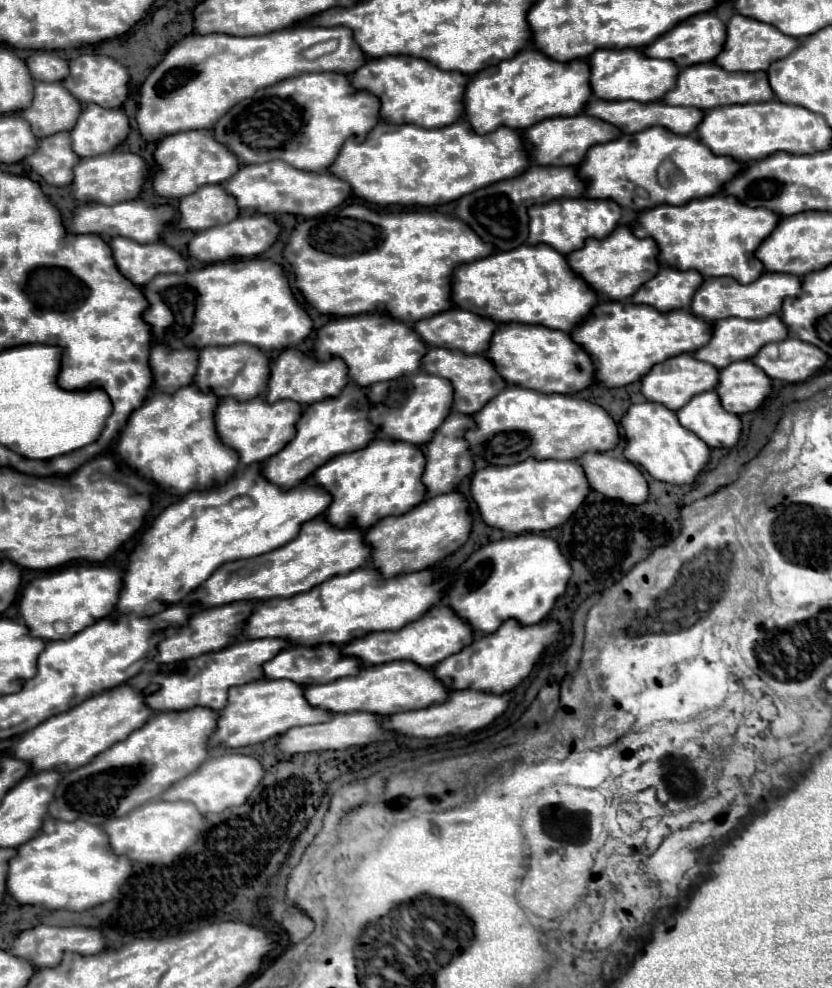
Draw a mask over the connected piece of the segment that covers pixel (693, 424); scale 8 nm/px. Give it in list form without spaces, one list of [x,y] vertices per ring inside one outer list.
[[[715,390],[697,394],[689,404],[677,410],[679,422],[697,434],[711,448],[731,448],[741,436],[741,418],[719,406]]]

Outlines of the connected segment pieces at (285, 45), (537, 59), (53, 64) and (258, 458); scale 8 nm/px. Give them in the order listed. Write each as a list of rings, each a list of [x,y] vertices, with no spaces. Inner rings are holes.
[[[299,24],[291,26],[285,30],[277,30],[271,34],[263,36],[229,36],[229,34],[191,34],[185,36],[189,40],[179,40],[175,42],[161,64],[153,68],[153,72],[147,76],[147,80],[141,84],[139,92],[139,110],[137,110],[137,126],[141,134],[147,140],[159,140],[163,136],[175,134],[175,132],[187,132],[187,130],[201,130],[201,128],[211,128],[215,122],[235,106],[235,102],[241,102],[245,98],[251,98],[257,90],[263,90],[267,86],[273,86],[275,82],[281,82],[283,78],[291,78],[295,74],[305,74],[305,72],[345,72],[353,74],[367,62],[367,56],[363,50],[357,46],[353,40],[353,32],[345,26],[333,26],[333,28],[305,28],[309,24]],[[327,40],[339,40],[339,48],[333,54],[327,54],[317,60],[305,60],[301,56],[303,50],[327,42]]]
[[[537,48],[521,50],[517,56],[471,76],[465,94],[465,118],[479,134],[489,134],[499,126],[525,130],[543,118],[581,114],[593,94],[589,74],[589,62],[583,58],[557,62]]]
[[[35,52],[27,58],[29,72],[37,82],[61,82],[67,78],[67,60],[51,52]]]
[[[263,396],[251,398],[247,402],[235,402],[235,398],[223,398],[215,412],[215,424],[221,440],[239,452],[243,464],[265,462],[283,446],[295,438],[295,424],[301,418],[303,406],[293,400],[279,400],[269,404]]]

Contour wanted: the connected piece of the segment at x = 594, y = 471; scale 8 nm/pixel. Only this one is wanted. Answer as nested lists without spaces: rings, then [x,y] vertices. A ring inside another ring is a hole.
[[[585,454],[577,462],[585,468],[595,492],[607,498],[619,498],[627,504],[639,504],[649,498],[649,484],[633,462],[607,454]]]

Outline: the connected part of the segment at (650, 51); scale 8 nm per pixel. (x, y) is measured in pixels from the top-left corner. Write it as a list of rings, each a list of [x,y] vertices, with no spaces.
[[[705,12],[705,14],[695,14],[695,16],[679,22],[673,30],[659,36],[651,46],[647,46],[645,54],[651,56],[651,58],[673,60],[681,68],[683,66],[693,66],[693,64],[701,64],[701,62],[711,62],[715,58],[715,54],[719,54],[719,50],[723,50],[725,38],[727,38],[725,24],[715,14]]]

